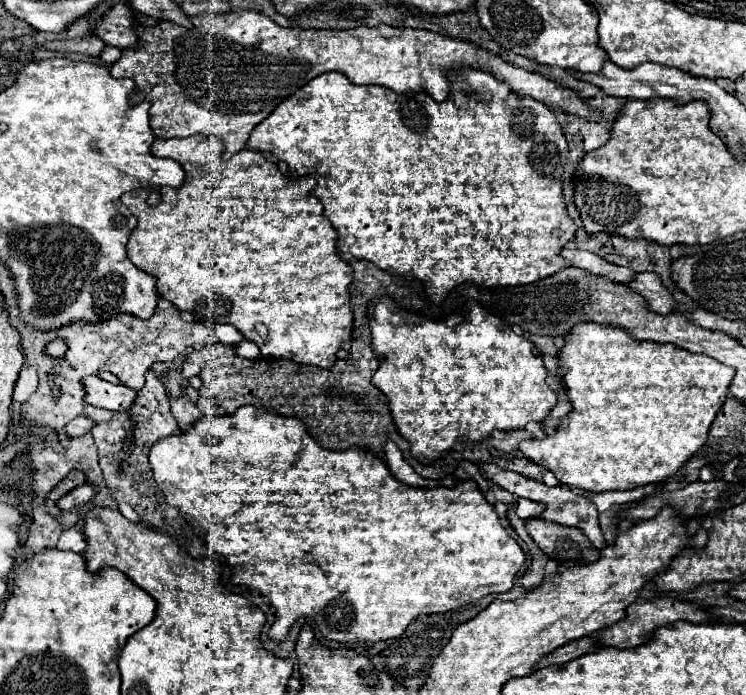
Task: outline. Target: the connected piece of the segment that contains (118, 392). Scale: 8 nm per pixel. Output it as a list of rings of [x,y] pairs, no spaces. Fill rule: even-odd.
[[[87,376],[85,384],[87,384],[87,404],[99,406],[99,408],[125,412],[127,408],[131,408],[131,404],[137,398],[137,390],[109,384],[97,376]]]

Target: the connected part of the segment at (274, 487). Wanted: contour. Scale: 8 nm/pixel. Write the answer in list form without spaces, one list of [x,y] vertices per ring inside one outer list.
[[[243,406],[235,414],[203,416],[187,432],[155,442],[149,452],[149,462],[155,474],[155,482],[163,490],[167,504],[177,506],[183,516],[195,518],[199,526],[205,530],[205,534],[209,536],[209,544],[215,548],[215,552],[227,558],[229,566],[241,566],[241,568],[233,568],[233,582],[245,584],[269,596],[271,604],[275,606],[275,622],[267,634],[269,634],[269,640],[273,642],[285,640],[289,628],[299,618],[313,620],[319,632],[323,634],[323,638],[335,640],[335,642],[379,642],[387,638],[397,638],[421,614],[449,612],[449,610],[467,606],[473,600],[479,600],[487,594],[507,592],[513,586],[513,576],[525,564],[525,554],[521,546],[517,544],[515,538],[511,538],[505,532],[493,506],[481,496],[473,480],[457,480],[452,488],[405,486],[397,482],[387,470],[387,464],[383,460],[375,460],[371,452],[363,452],[357,448],[349,448],[341,452],[325,450],[315,442],[315,438],[307,432],[301,420],[281,418],[281,416],[275,416],[275,412],[263,412],[261,408]]]

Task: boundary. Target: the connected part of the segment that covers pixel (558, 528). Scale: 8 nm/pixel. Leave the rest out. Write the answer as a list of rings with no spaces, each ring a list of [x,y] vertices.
[[[529,518],[525,520],[525,526],[529,536],[537,542],[537,546],[563,568],[587,564],[599,558],[599,550],[595,550],[595,546],[579,528],[555,524],[543,518]]]

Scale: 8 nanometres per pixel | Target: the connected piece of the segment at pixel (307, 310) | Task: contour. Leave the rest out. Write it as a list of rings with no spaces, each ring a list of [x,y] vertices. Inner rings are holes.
[[[189,136],[189,138],[171,138],[171,140],[159,140],[155,142],[155,146],[151,146],[151,152],[163,158],[173,158],[177,160],[183,170],[185,170],[185,182],[179,188],[161,188],[161,202],[151,208],[146,200],[151,192],[150,189],[137,189],[123,194],[120,198],[131,212],[137,216],[137,226],[129,238],[129,246],[127,246],[127,254],[129,260],[139,266],[141,270],[149,272],[151,276],[157,278],[157,292],[161,298],[173,302],[177,306],[177,310],[181,312],[191,312],[193,318],[197,322],[203,324],[231,324],[235,326],[247,340],[251,340],[253,344],[259,346],[261,356],[263,358],[285,358],[285,360],[293,360],[297,364],[309,364],[309,366],[319,366],[319,368],[331,368],[337,360],[337,350],[351,340],[351,330],[353,330],[353,308],[351,308],[351,296],[349,296],[349,284],[353,282],[353,268],[349,262],[345,262],[339,256],[337,250],[337,232],[333,228],[333,224],[323,216],[323,204],[321,200],[311,194],[317,186],[317,178],[313,176],[315,172],[309,172],[301,178],[291,178],[285,176],[275,162],[267,160],[261,152],[257,150],[249,150],[243,148],[237,154],[233,154],[229,160],[223,158],[223,148],[219,144],[219,150],[215,152],[209,144],[205,136]]]

